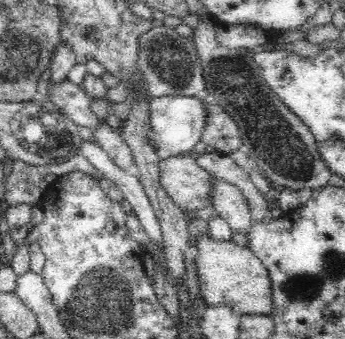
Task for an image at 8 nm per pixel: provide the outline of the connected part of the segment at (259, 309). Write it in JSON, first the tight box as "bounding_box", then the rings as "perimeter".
{"bounding_box":[194,235,273,316],"perimeter":[[[207,235],[198,237],[194,257],[200,295],[207,305],[227,305],[241,316],[270,316],[273,309],[272,285],[263,263],[248,246],[241,247],[232,240],[214,240]]]}

